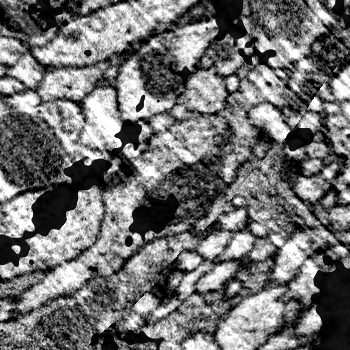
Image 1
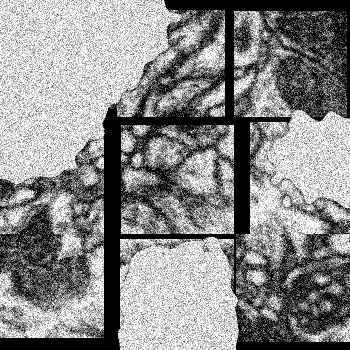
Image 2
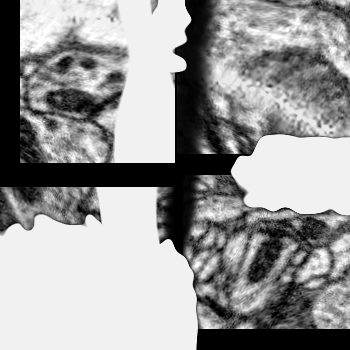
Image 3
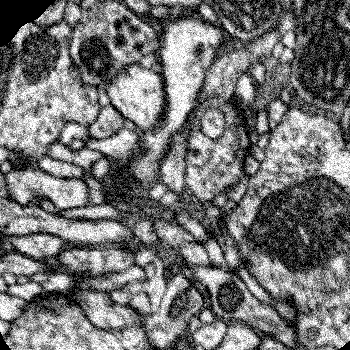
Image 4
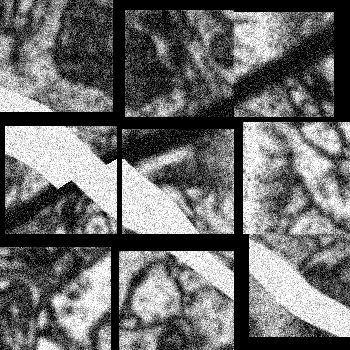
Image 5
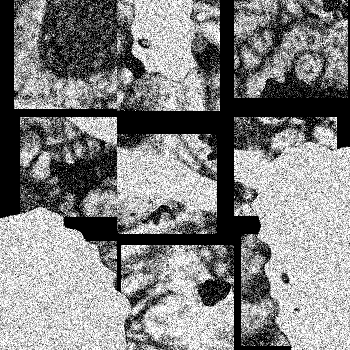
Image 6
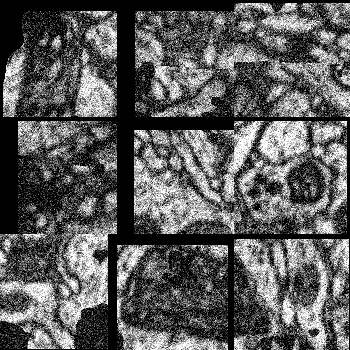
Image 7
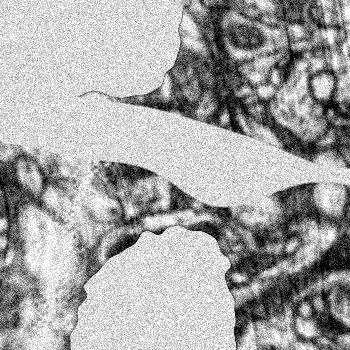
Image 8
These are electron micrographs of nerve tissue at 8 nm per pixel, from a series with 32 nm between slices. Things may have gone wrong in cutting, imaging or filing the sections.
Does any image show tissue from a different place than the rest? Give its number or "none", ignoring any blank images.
1

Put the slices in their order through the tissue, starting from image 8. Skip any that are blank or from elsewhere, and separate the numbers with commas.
8, 6, 3, 5, 4, 7, 2

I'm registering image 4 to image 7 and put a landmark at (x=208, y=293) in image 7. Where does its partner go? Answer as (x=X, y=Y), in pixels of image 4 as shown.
(x=295, y=227)

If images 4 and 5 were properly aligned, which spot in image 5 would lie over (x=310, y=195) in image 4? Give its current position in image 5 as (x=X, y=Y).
(x=84, y=65)

